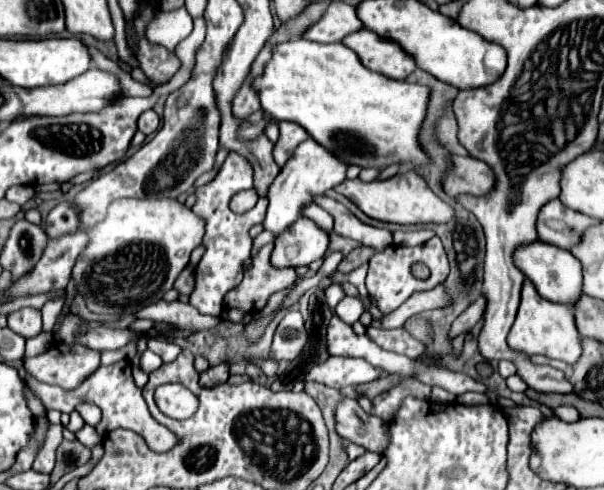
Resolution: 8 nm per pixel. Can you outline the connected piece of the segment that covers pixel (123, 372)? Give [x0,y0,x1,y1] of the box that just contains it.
[25,361,177,451]

